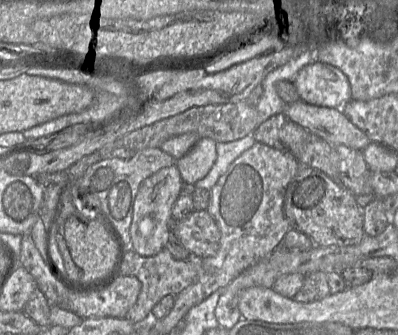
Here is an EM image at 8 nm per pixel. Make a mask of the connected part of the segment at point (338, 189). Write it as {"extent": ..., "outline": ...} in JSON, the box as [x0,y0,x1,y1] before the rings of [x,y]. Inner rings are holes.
{"extent":[284,166,365,246],"outline":[[[301,166],[289,183],[284,200],[284,214],[291,228],[306,234],[317,246],[351,246],[359,243],[365,236],[364,207],[357,203],[355,195],[338,180],[309,166]]]}

